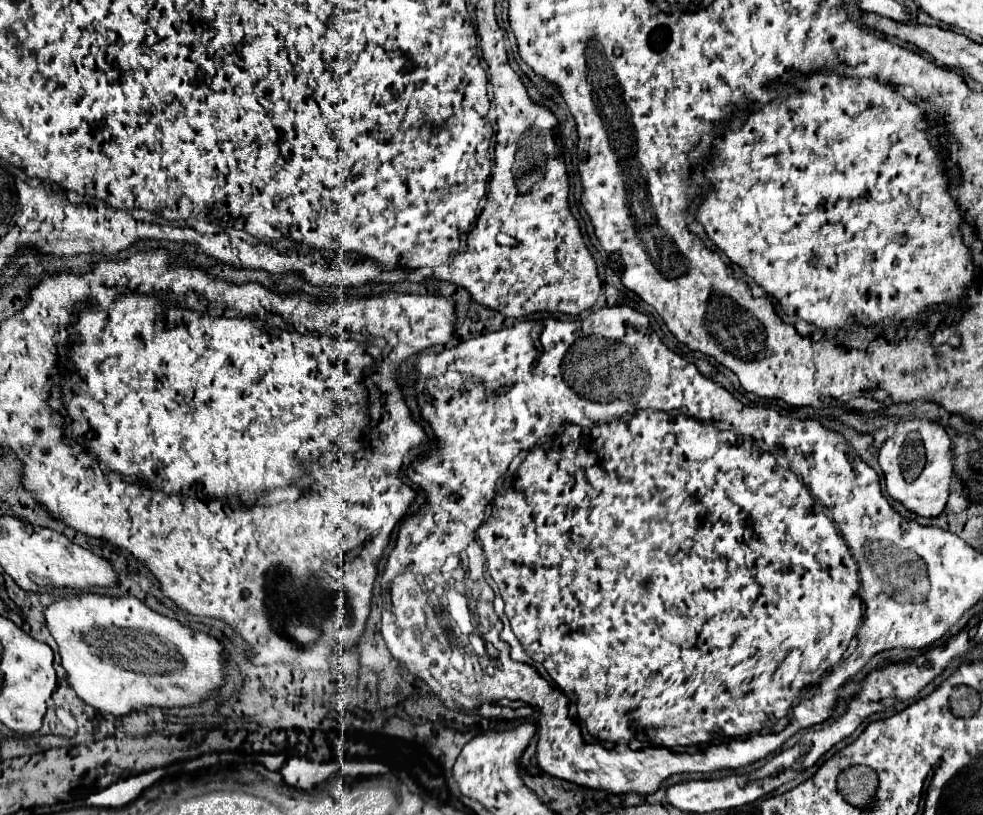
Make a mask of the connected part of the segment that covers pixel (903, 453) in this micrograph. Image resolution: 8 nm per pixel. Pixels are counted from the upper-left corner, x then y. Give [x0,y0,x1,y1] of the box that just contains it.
[879,418,953,518]

